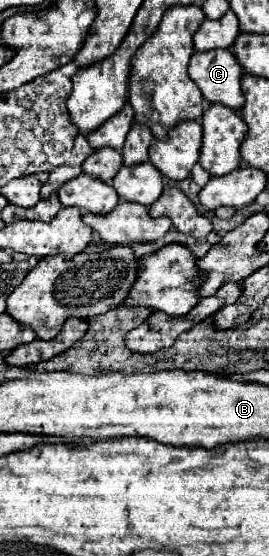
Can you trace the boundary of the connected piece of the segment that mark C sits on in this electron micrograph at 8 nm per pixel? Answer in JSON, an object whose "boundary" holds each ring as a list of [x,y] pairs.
{"boundary":[[[231,49],[195,51],[189,61],[189,77],[197,83],[203,97],[209,103],[221,103],[231,109],[241,109],[245,101],[241,93],[241,75],[243,67],[235,61]]]}

